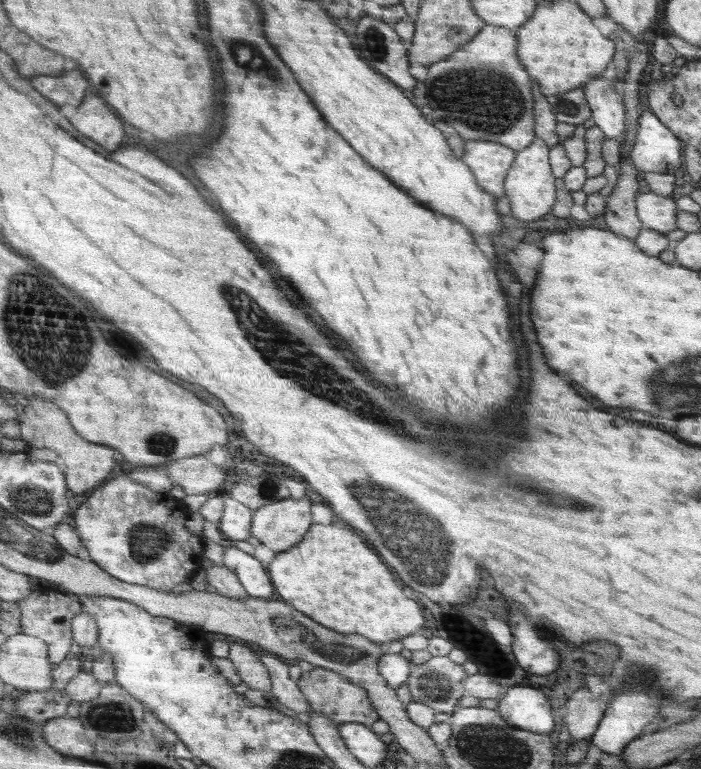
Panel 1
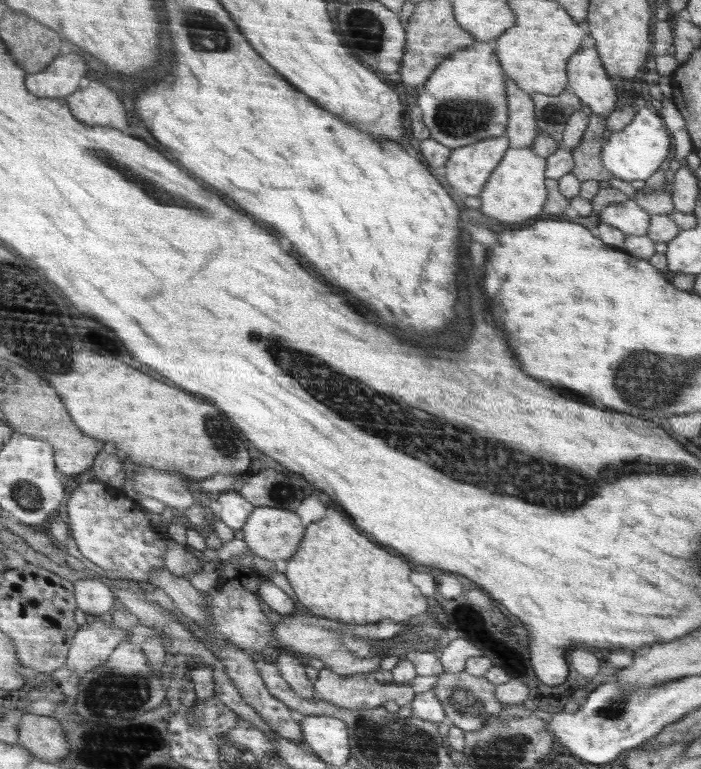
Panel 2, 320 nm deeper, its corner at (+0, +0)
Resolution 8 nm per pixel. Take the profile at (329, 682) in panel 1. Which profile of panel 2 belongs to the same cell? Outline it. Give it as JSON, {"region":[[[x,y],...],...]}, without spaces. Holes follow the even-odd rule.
{"region":[[[326,668],[319,671],[317,679],[313,681],[313,686],[317,698],[324,699],[336,706],[360,710],[376,709],[383,706],[387,700],[394,700],[401,707],[411,703],[416,696],[411,682],[380,684],[373,674],[339,675]]]}

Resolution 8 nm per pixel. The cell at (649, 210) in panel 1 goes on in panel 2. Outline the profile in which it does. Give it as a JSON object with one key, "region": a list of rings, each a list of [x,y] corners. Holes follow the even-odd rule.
{"region":[[[632,199],[608,205],[599,213],[599,220],[621,230],[625,236],[644,236],[648,233],[652,216]]]}

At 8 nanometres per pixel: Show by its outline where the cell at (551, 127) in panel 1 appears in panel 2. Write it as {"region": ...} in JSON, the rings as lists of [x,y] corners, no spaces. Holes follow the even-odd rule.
{"region":[[[508,77],[505,78],[505,93],[509,103],[509,128],[505,138],[509,140],[509,148],[530,148],[541,134],[534,114],[533,97]]]}

